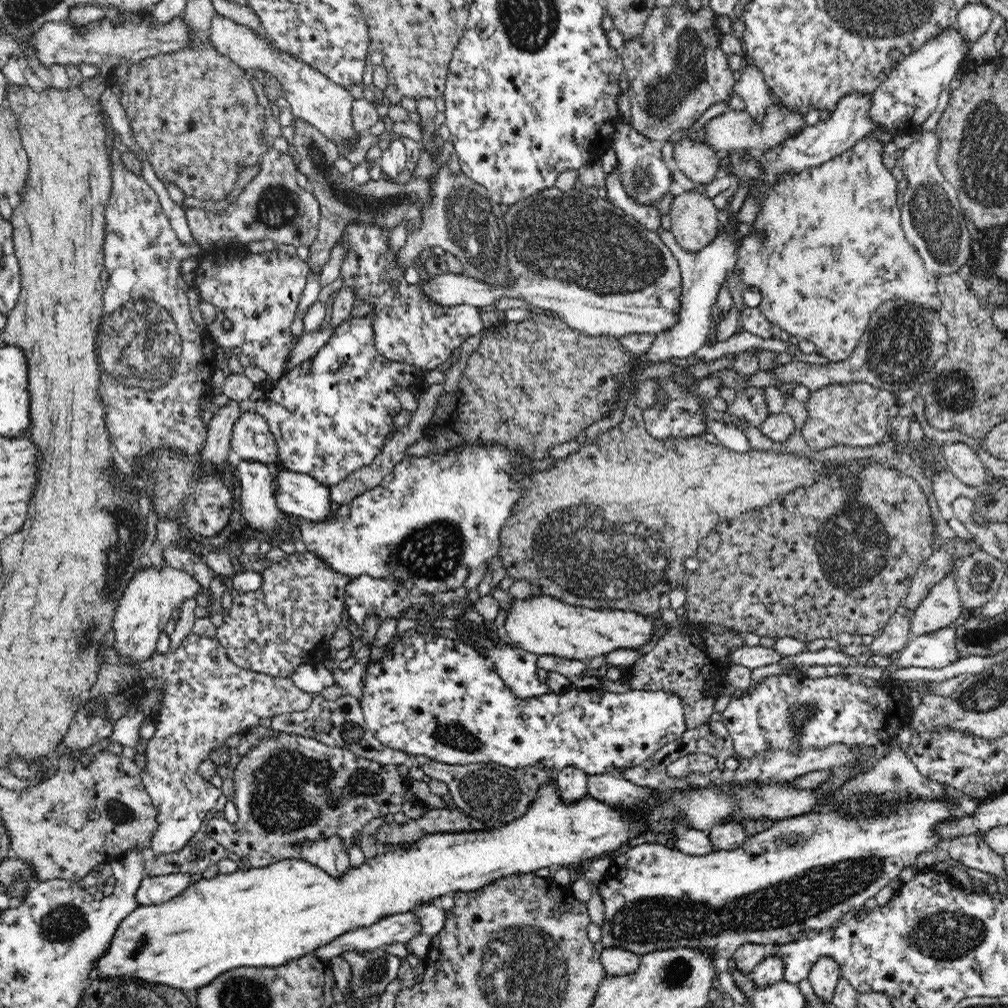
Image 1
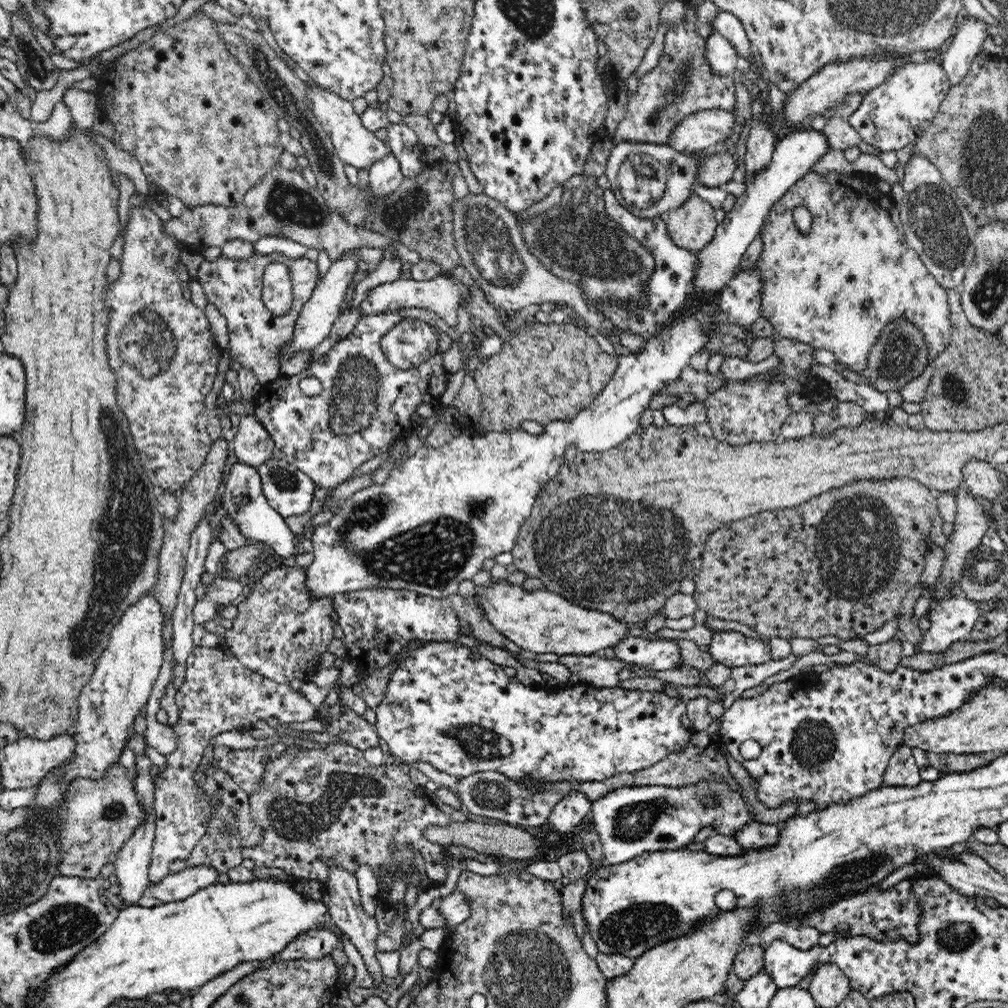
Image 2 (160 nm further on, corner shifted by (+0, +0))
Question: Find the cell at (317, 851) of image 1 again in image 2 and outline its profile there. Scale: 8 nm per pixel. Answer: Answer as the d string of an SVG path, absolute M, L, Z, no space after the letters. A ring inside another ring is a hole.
M332 866L331 875L327 883L324 884L323 889L324 895L321 901L328 907L331 922L340 928L343 934L351 938L352 944L354 944L362 957L367 971L373 980L372 986L380 988L381 985L384 984L385 976L378 959L376 959L376 953L379 950L377 949L375 940L380 932L380 930L378 930L378 920L366 914L364 909L362 909L362 899L359 893L357 877L348 873L344 868Z

